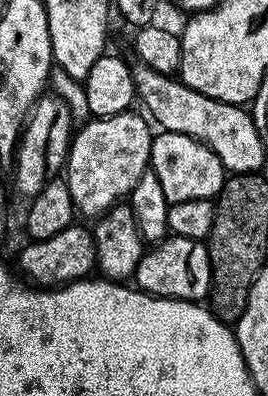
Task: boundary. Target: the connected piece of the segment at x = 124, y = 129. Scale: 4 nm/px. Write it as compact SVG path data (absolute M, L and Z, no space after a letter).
M127 111L117 113L111 117L99 117L85 122L82 130L73 134L70 151L66 155L64 166L64 180L68 191L72 195L72 203L79 214L89 219L104 216L108 210L114 208L123 199L129 198L130 192L140 183L140 175L148 171L150 163L150 143L152 140L152 125L141 112Z

